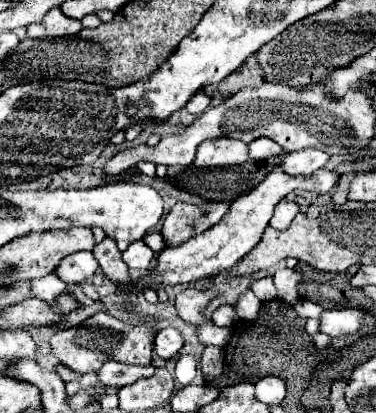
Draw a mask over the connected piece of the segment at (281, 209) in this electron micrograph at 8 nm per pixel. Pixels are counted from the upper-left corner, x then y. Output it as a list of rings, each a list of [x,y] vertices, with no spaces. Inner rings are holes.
[[[282,200],[278,206],[276,206],[276,212],[270,220],[270,226],[272,228],[278,228],[278,230],[286,230],[290,226],[290,222],[294,220],[294,216],[300,214],[300,206],[296,202],[290,202],[290,200]]]

